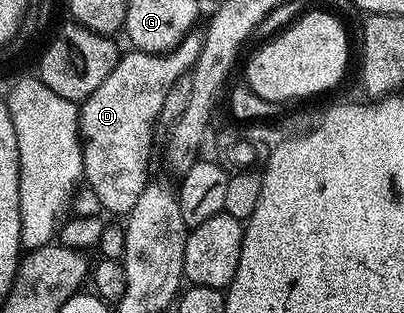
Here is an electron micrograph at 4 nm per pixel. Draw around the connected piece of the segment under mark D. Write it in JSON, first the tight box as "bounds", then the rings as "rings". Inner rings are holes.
{"bounds":[79,33,203,214],"rings":[[[198,33],[187,34],[179,46],[170,50],[168,54],[147,54],[143,50],[132,49],[131,54],[124,53],[119,62],[105,76],[101,88],[94,90],[81,104],[79,112],[79,136],[83,148],[83,178],[86,189],[97,192],[97,200],[101,200],[106,213],[130,214],[133,204],[137,204],[137,196],[149,184],[147,165],[151,162],[151,141],[155,138],[161,104],[165,104],[165,96],[169,88],[177,84],[183,74],[188,73],[199,59],[203,47],[202,37]]]}

